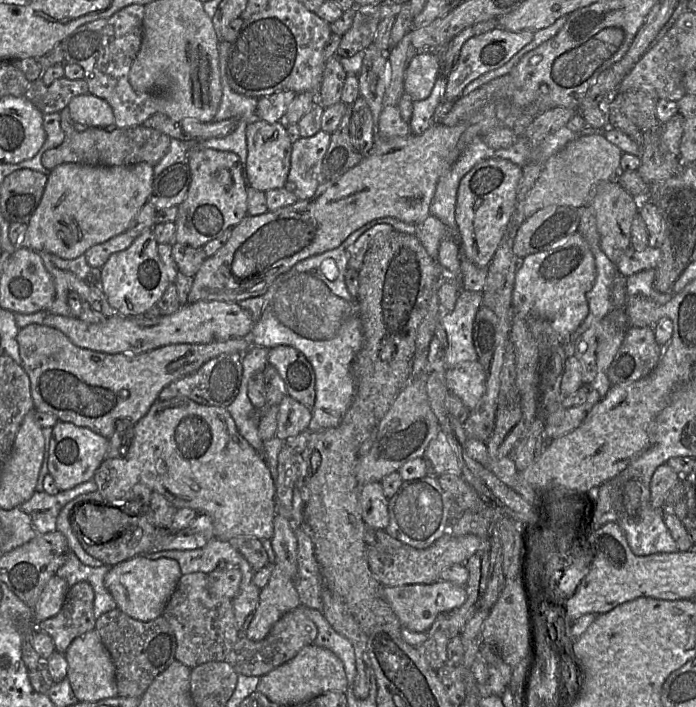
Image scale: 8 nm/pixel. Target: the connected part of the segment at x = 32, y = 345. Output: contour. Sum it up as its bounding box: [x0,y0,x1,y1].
[17,324,253,440]

